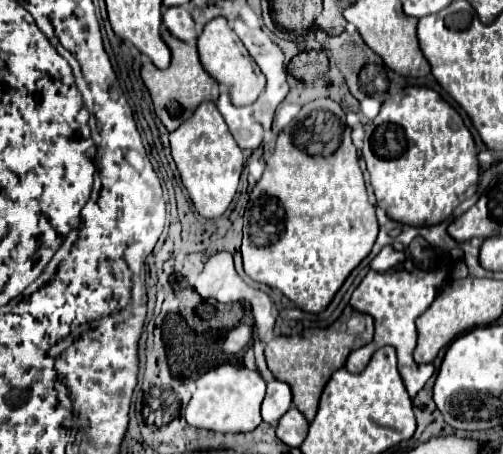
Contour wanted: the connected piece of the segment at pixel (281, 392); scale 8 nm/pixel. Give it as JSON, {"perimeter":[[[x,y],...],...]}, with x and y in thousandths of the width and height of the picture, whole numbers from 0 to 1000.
{"perimeter":[[[551,835],[531,844],[531,866],[519,892],[523,927],[547,936],[567,914],[567,905],[575,905],[575,896],[579,896],[579,852]]]}

